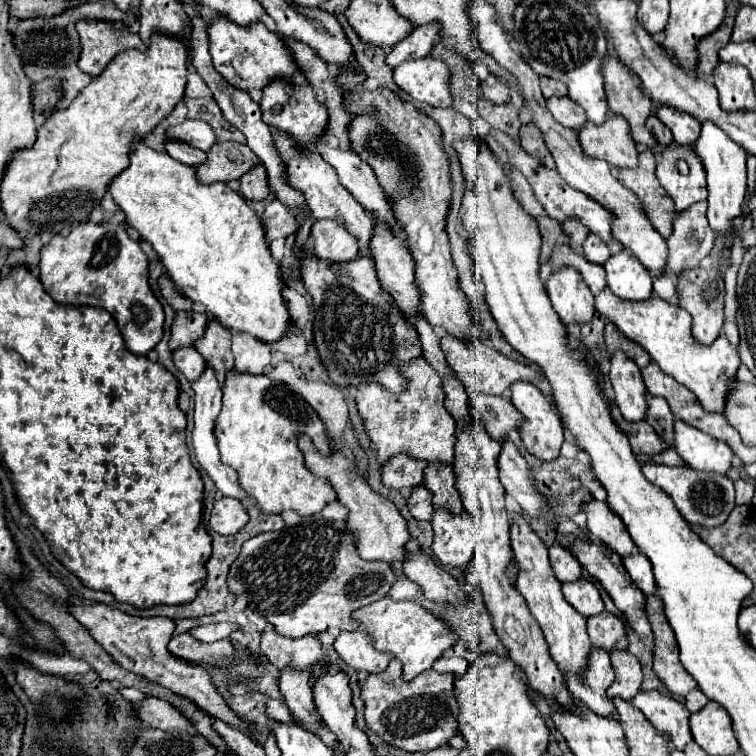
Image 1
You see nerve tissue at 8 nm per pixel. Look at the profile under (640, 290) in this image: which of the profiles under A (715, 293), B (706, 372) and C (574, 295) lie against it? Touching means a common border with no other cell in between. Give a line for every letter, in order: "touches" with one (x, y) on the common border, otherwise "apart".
A: apart
B: touches (618, 296)
C: apart

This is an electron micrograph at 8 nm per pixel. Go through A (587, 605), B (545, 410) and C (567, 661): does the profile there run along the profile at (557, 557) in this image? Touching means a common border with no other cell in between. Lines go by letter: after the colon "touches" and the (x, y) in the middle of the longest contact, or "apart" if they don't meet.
A: touches (572, 580)
B: apart
C: touches (551, 566)

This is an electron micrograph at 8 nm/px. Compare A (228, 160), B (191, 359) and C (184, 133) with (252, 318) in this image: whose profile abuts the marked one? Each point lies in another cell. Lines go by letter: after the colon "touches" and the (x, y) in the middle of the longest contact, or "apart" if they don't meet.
A: touches (197, 175)
B: apart
C: touches (185, 142)

